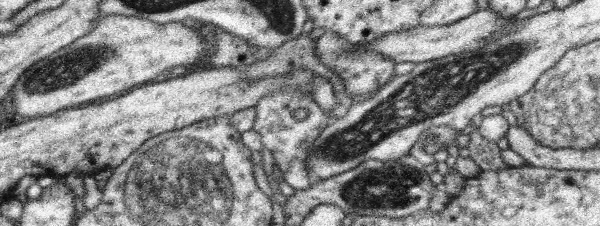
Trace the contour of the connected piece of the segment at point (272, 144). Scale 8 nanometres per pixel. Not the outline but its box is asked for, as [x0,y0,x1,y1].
[253,89,330,190]

